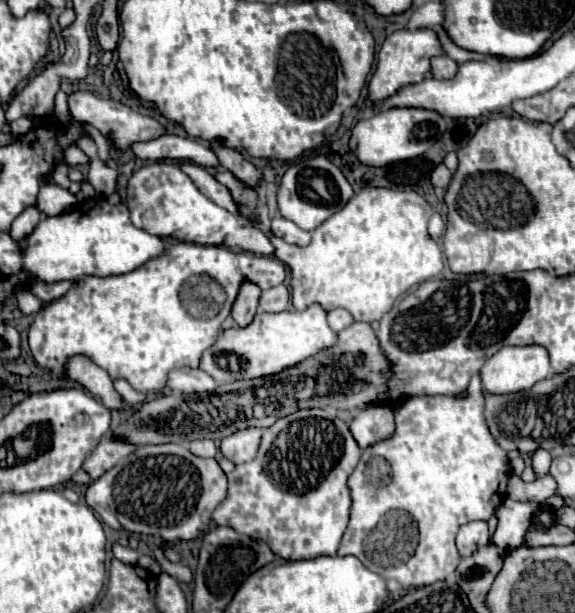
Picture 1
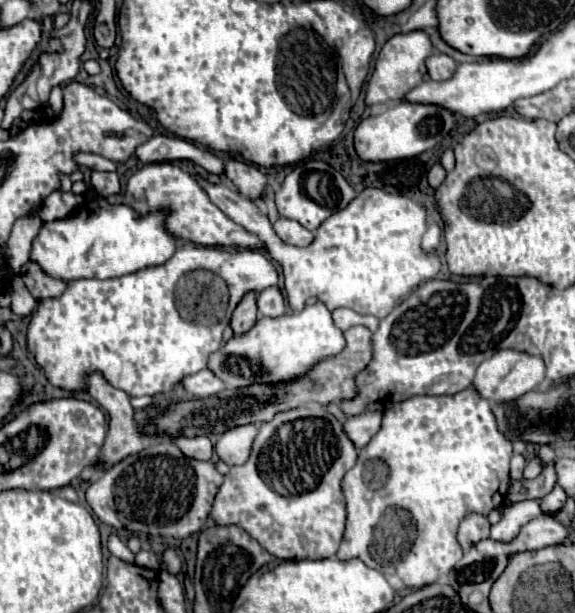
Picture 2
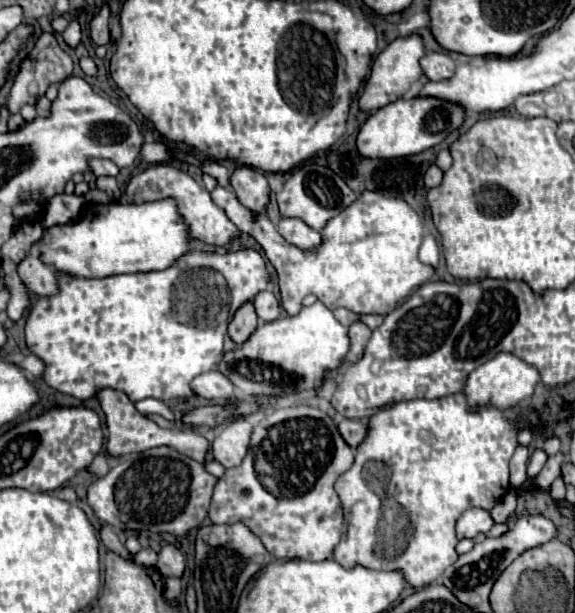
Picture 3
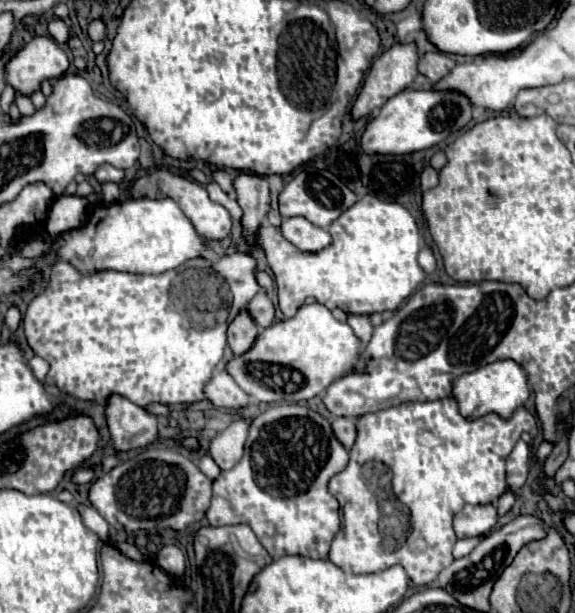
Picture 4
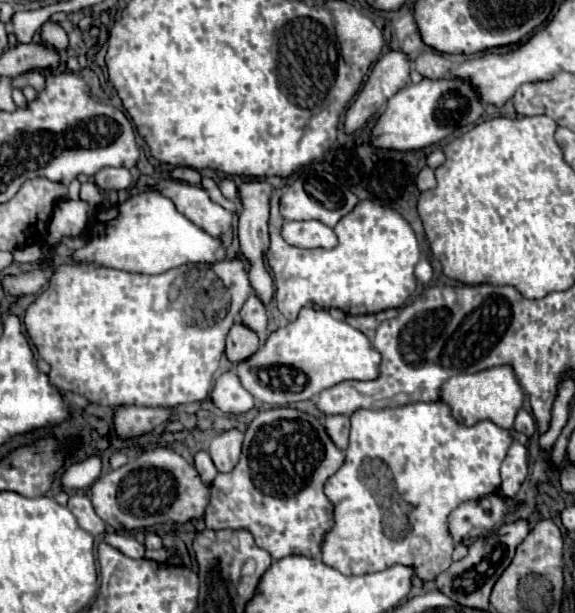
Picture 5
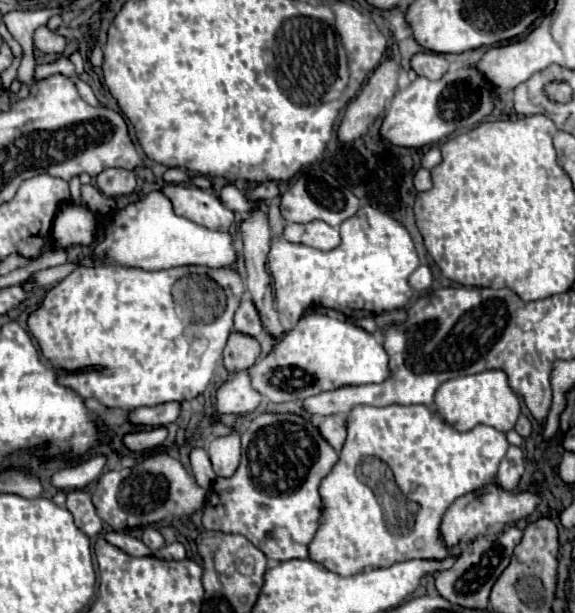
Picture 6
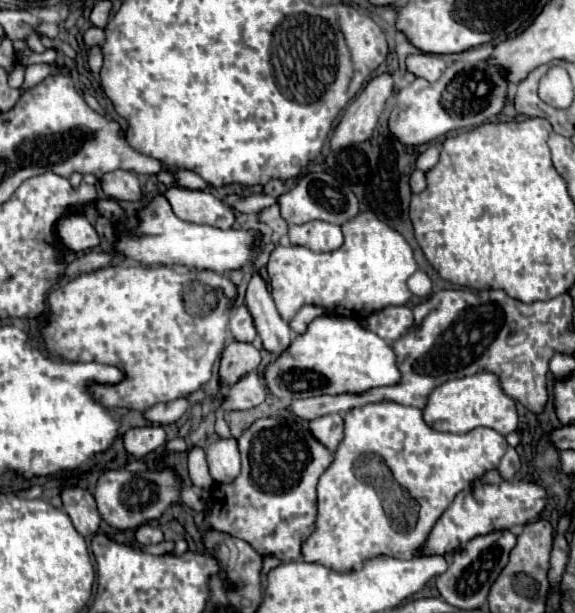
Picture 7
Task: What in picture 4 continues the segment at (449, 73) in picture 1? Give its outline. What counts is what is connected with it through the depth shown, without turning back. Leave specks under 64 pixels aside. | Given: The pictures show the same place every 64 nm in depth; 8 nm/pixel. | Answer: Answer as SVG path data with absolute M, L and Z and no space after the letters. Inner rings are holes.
M428 52L418 60L418 72L426 76L430 84L436 84L438 80L442 80L452 70L452 66L454 66L454 60L450 60L442 52Z

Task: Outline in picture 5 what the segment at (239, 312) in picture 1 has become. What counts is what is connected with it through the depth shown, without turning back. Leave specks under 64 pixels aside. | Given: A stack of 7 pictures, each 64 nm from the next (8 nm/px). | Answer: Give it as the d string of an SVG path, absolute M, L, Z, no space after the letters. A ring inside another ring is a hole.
M242 324L232 326L226 338L226 358L230 362L248 360L248 356L252 356L258 348L260 348L260 340L252 330L248 330Z

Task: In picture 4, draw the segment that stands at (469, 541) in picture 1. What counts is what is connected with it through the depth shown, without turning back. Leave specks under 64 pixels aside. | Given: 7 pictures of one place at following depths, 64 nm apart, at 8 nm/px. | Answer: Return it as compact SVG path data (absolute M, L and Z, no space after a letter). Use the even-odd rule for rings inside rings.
M466 504L454 516L454 532L458 538L472 538L488 534L498 522L496 504Z

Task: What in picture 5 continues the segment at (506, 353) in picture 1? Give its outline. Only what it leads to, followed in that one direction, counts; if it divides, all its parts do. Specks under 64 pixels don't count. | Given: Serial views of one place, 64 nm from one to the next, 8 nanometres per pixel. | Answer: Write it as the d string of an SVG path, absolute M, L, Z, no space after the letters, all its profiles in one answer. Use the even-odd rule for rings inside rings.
M494 366L476 374L458 374L444 382L440 390L440 402L448 404L452 418L464 426L472 426L482 420L490 420L496 426L510 430L514 426L514 418L522 408L522 390L514 378L510 366Z

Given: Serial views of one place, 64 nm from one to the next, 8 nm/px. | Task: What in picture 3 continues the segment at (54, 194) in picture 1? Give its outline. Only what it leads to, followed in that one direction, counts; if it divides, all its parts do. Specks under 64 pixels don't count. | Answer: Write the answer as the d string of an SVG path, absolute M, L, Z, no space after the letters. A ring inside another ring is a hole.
M56 194L48 200L42 216L42 226L52 228L60 224L68 224L80 216L80 210L84 208L84 198L76 194Z

